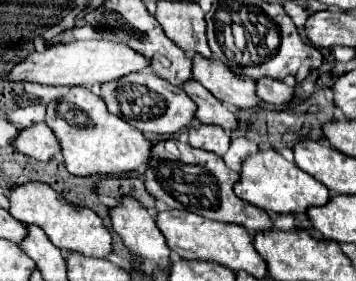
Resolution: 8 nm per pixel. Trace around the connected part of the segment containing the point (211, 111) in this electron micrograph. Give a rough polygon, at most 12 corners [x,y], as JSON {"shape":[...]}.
{"shape":[[196,80],[184,90],[198,106],[196,118],[236,130],[238,118]]}

